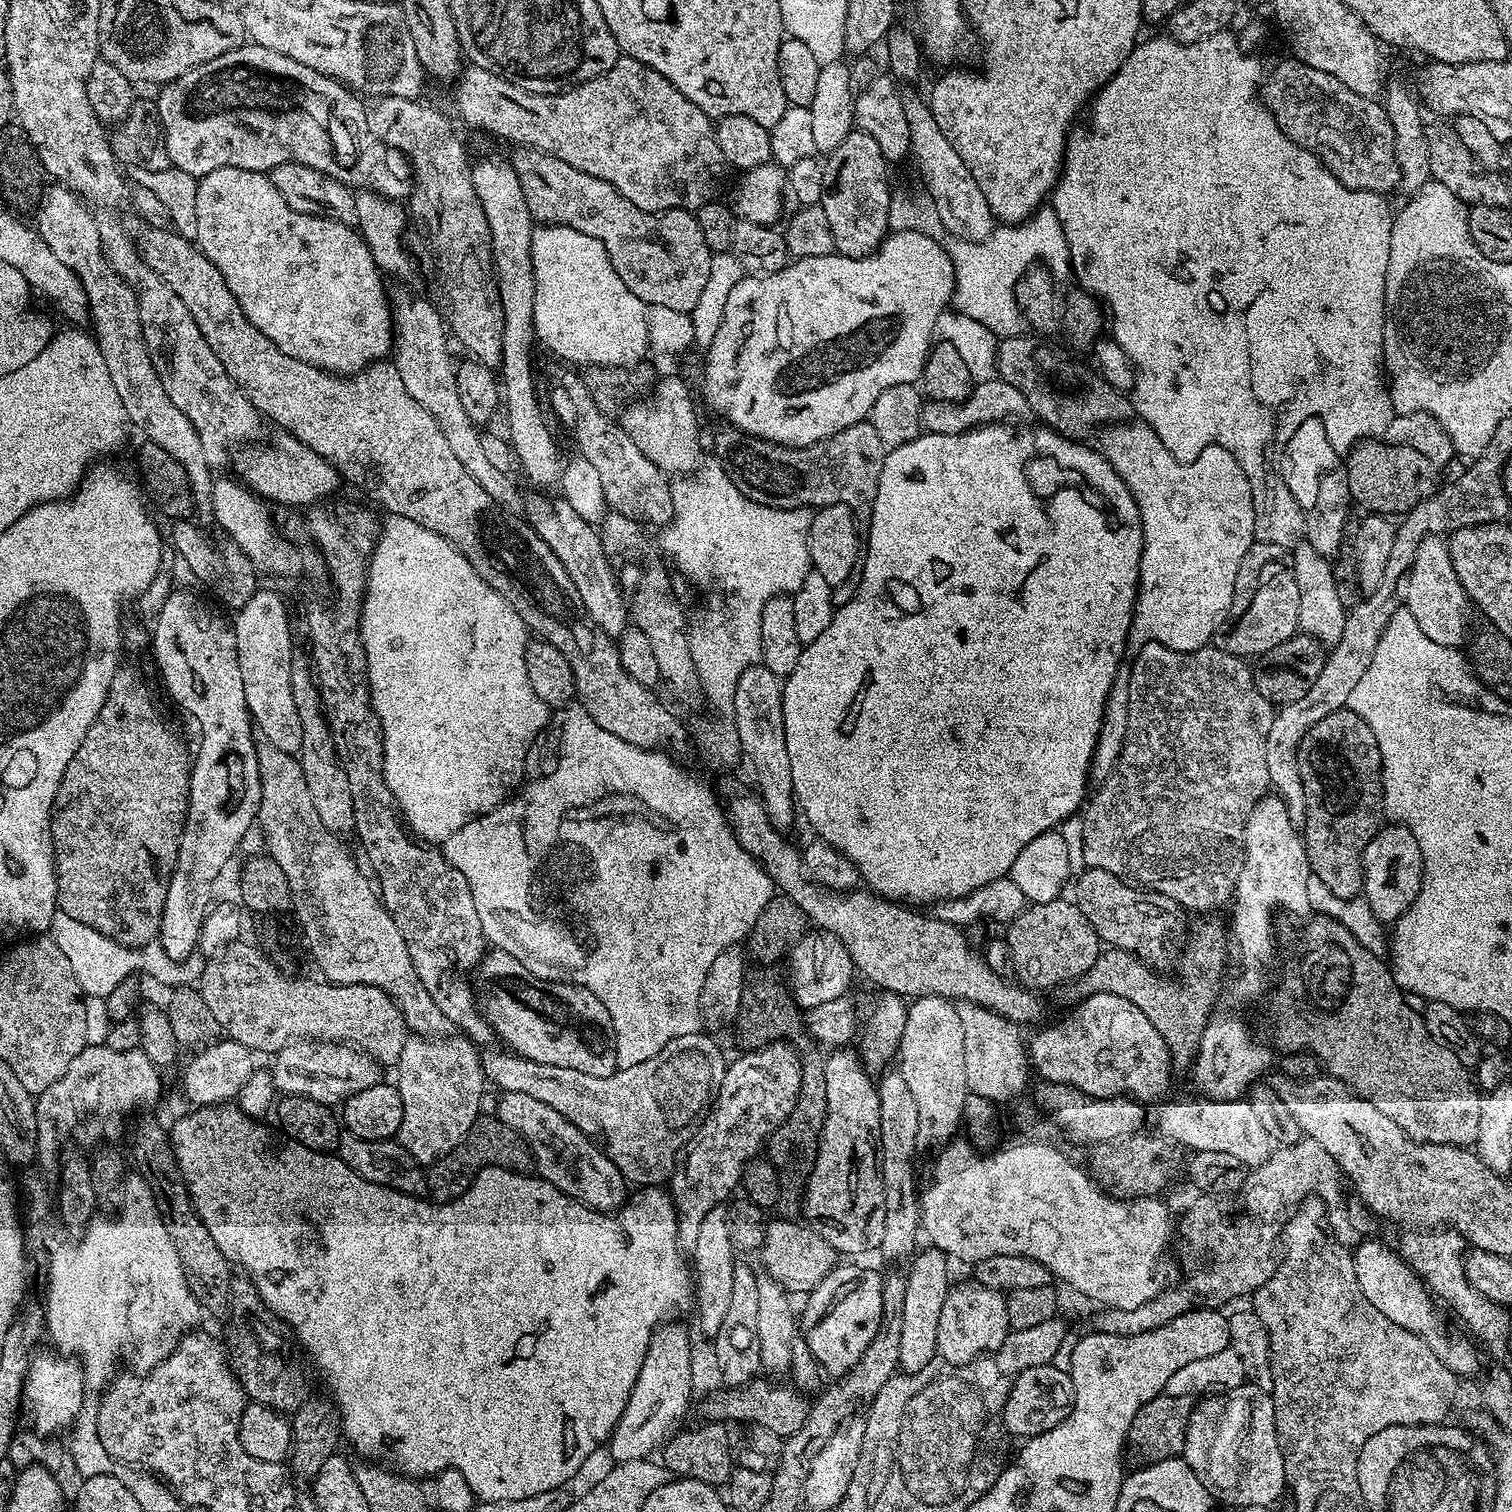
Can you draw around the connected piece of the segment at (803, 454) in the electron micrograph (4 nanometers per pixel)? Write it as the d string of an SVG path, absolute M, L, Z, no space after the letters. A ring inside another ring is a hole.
M870 422L846 426L846 430L838 430L838 434L830 434L818 442L801 448L775 444L731 426L724 426L724 429L713 438L712 444L716 447L715 459L723 464L730 482L734 482L734 486L738 486L738 490L742 490L742 494L746 494L746 498L750 498L762 506L774 508L812 506L808 504L816 504L815 506L826 504L871 505L872 499L876 497L878 474L882 470L886 455L884 443L878 438L878 433Z

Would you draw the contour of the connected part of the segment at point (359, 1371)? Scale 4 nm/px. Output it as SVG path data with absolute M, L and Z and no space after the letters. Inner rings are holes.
M209 1104L207 1106L196 1106L188 1112L173 1128L170 1128L172 1149L178 1158L178 1166L184 1175L184 1181L188 1183L188 1192L192 1196L192 1201L196 1203L196 1212L202 1218L202 1222L210 1230L210 1238L220 1244L220 1249L224 1257L233 1265L241 1264L243 1271L251 1277L252 1284L256 1287L256 1292L260 1295L260 1300L265 1307L272 1312L277 1321L288 1325L291 1335L298 1341L299 1347L304 1347L303 1355L314 1367L320 1371L320 1376L324 1379L324 1384L328 1387L327 1395L333 1404L336 1405L340 1413L340 1426L342 1436L348 1440L361 1452L361 1457L371 1458L373 1461L383 1461L385 1456L403 1475L413 1478L420 1476L435 1477L437 1472L447 1468L456 1468L470 1482L470 1490L476 1495L477 1501L483 1502L506 1502L510 1498L530 1498L534 1494L542 1494L546 1490L564 1488L567 1480L587 1462L592 1456L592 1451L596 1447L603 1445L611 1436L618 1418L626 1410L626 1402L630 1398L630 1392L634 1390L634 1384L638 1378L638 1372L642 1370L642 1358L646 1358L646 1350L650 1346L652 1331L665 1319L664 1316L671 1308L680 1308L684 1303L691 1301L694 1296L694 1280L690 1275L690 1264L685 1253L680 1247L678 1238L678 1226L676 1225L676 1208L672 1205L672 1197L663 1187L644 1186L631 1193L630 1199L624 1207L616 1209L615 1212L596 1212L592 1208L587 1208L585 1204L580 1204L572 1200L562 1190L558 1190L550 1182L541 1180L535 1174L525 1174L522 1172L511 1172L505 1168L484 1168L474 1178L474 1182L458 1197L457 1200L447 1202L429 1202L427 1199L418 1196L407 1196L404 1192L399 1192L393 1188L388 1188L384 1184L376 1184L373 1180L367 1180L346 1162L340 1159L339 1155L326 1152L315 1152L298 1142L289 1140L287 1136L279 1131L270 1129L264 1122L257 1122L253 1117L247 1116L239 1106L227 1104Z

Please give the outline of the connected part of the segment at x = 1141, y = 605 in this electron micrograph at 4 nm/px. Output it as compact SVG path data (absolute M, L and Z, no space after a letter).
M1143 422L1110 424L1099 436L1099 451L1110 462L1110 466L1114 466L1114 470L1132 492L1144 527L1140 588L1136 591L1131 643L1136 646L1151 643L1182 646L1185 652L1203 648L1229 619L1238 566L1242 566L1246 550L1250 550L1256 540L1252 481L1234 454L1217 444L1206 446L1187 462L1181 462L1164 448L1163 441L1152 431L1151 425Z

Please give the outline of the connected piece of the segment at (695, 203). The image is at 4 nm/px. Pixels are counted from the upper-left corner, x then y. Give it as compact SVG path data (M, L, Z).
M621 55L620 59L614 62L614 66L610 66L610 70L606 70L606 74L590 78L586 82L576 85L575 88L567 88L565 92L551 92L550 94L527 92L522 90L522 86L514 86L514 82L506 82L506 78L498 78L498 74L490 74L490 70L482 70L475 66L465 67L461 71L456 86L456 112L466 123L493 132L494 135L509 140L512 146L537 148L539 152L556 156L562 162L574 166L574 170L582 170L582 174L602 178L602 182L610 182L610 186L614 186L614 190L618 190L618 194L622 194L622 198L626 198L626 202L634 202L634 206L638 206L638 210L643 212L669 212L675 208L695 210L701 208L703 204L713 203L719 197L716 195L719 194L720 183L724 180L726 161L718 146L713 117L707 116L701 108L694 106L694 102L690 102L690 98L686 98L686 94L678 91L669 80L662 78L662 74L658 74L658 70L654 70L634 58Z

